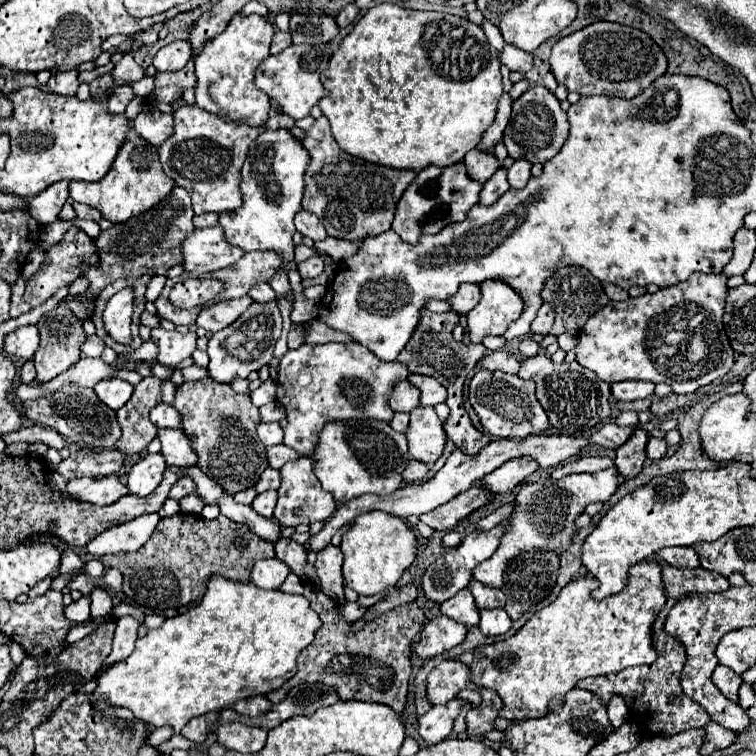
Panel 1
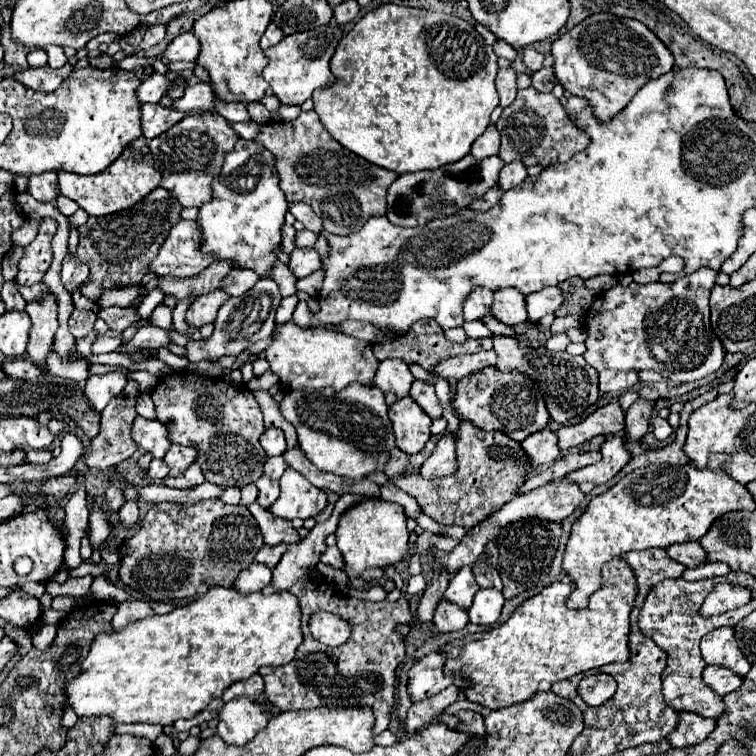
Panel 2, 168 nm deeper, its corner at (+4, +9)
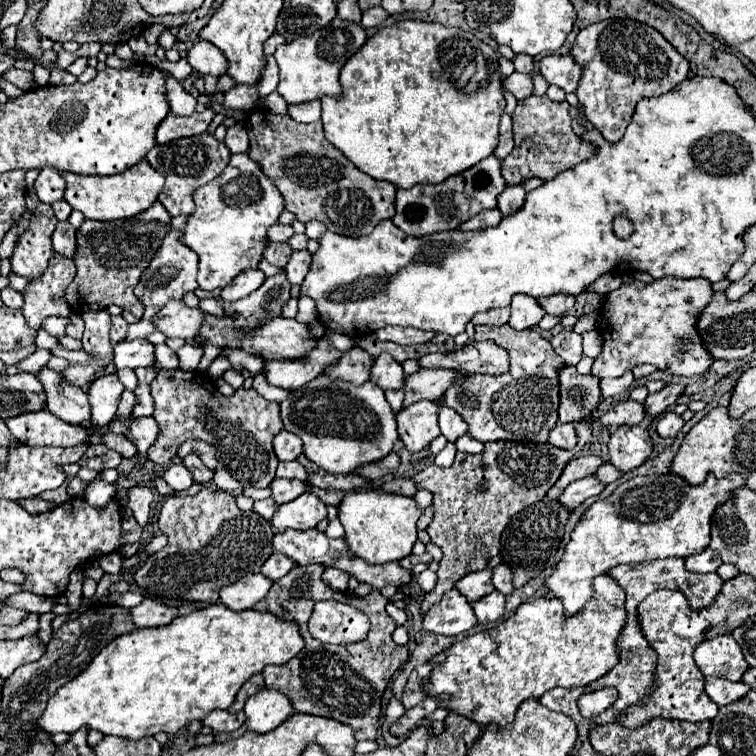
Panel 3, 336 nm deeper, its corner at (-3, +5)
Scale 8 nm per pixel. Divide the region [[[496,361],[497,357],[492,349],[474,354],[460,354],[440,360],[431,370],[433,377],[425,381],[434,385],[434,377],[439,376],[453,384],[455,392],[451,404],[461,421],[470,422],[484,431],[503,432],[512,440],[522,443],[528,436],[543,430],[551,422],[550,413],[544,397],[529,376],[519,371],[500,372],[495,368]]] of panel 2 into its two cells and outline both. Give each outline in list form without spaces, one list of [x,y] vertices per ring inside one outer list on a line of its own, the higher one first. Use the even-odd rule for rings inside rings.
[[[494,350],[480,351],[474,354],[460,354],[445,360],[440,360],[432,368],[432,378],[425,380],[427,384],[434,385],[434,377],[444,378],[450,384],[458,383],[464,377],[471,376],[486,367],[495,367],[497,361]]]
[[[486,367],[453,384],[453,388],[451,404],[461,421],[470,422],[484,431],[503,432],[518,443],[551,422],[544,397],[534,381],[523,372],[500,372],[495,367]]]

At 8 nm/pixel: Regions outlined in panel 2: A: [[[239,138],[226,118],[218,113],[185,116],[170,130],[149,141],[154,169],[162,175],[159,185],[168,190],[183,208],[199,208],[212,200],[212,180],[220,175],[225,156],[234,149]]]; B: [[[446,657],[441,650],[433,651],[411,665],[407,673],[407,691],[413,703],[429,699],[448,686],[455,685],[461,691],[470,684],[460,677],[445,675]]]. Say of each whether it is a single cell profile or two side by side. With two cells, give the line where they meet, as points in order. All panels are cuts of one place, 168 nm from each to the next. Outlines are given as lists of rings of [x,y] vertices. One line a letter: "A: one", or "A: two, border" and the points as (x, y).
A: one
B: one

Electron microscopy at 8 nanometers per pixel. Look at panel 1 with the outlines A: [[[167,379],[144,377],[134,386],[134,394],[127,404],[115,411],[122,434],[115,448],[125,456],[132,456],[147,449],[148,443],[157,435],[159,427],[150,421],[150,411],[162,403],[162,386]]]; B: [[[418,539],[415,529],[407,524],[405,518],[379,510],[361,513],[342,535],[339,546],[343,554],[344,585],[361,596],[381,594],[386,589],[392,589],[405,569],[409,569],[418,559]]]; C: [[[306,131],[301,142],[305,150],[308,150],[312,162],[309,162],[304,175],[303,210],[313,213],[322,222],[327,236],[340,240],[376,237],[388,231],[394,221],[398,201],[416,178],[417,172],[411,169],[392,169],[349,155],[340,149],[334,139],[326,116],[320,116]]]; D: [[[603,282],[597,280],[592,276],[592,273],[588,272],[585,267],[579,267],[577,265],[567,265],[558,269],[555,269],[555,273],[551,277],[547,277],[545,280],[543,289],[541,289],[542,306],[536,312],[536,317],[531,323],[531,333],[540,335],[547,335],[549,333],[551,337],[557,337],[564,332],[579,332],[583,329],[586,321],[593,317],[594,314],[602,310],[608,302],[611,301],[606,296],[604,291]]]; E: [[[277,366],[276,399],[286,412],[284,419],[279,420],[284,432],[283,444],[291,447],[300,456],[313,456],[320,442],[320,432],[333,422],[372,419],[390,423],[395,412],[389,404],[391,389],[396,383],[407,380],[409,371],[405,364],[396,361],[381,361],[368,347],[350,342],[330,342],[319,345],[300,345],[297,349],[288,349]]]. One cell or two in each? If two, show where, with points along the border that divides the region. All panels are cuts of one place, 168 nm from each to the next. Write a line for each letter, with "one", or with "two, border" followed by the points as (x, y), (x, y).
A: one
B: one
C: one
D: two, border (543, 302), (547, 302), (554, 312), (554, 320), (549, 328), (549, 332)
E: one

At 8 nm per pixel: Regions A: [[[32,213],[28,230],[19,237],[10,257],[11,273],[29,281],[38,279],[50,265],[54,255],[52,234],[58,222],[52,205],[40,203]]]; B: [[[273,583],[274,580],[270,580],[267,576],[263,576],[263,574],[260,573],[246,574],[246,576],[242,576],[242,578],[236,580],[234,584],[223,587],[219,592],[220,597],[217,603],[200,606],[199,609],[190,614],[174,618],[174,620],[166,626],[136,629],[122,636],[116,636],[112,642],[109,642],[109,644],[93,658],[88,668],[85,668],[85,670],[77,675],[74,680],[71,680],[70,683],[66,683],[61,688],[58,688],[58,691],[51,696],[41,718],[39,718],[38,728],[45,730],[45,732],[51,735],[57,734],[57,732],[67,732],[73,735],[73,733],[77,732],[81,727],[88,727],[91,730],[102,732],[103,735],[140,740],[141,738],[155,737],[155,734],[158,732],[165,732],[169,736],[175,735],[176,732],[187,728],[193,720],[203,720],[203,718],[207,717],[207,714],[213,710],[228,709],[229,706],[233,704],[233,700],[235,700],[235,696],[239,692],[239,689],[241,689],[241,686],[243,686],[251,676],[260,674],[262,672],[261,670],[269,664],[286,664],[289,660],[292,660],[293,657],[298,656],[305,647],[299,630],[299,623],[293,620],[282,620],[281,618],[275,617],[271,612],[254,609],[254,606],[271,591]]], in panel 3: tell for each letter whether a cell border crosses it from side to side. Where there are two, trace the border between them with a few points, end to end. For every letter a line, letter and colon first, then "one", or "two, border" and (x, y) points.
A: one
B: two, border (219, 601), (236, 610), (253, 609)

